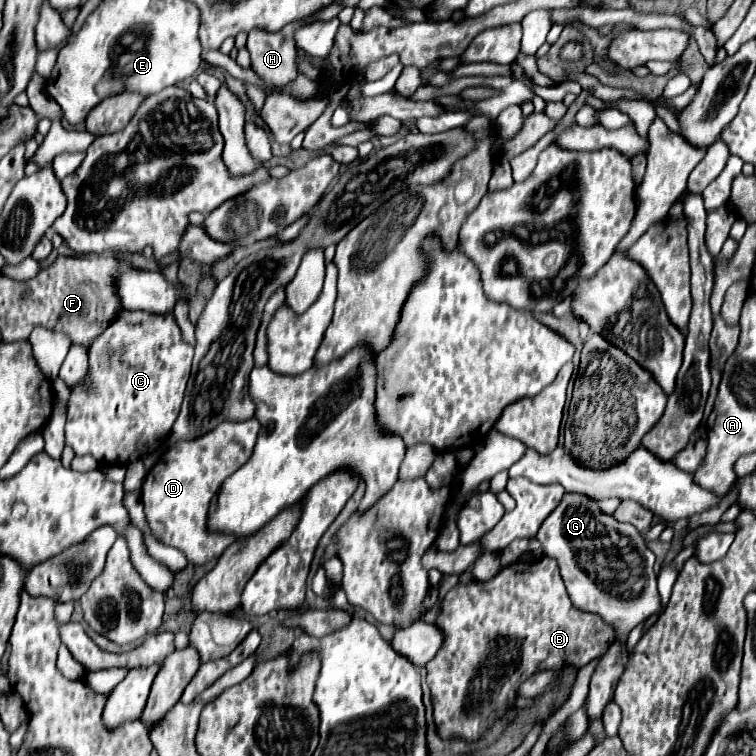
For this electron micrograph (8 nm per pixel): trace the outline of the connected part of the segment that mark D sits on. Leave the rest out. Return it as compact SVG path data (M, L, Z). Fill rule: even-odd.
M256 417L248 421L226 421L210 433L174 443L146 475L142 485L142 505L152 533L170 547L180 549L192 565L204 565L218 559L238 537L214 533L208 529L210 501L220 485L238 471L252 455L260 423Z

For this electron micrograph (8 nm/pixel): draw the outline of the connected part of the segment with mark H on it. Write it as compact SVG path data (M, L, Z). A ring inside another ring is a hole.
M300 21L286 25L276 35L266 35L266 31L248 33L246 49L250 51L252 71L264 81L266 93L280 91L298 77L292 33L300 25Z

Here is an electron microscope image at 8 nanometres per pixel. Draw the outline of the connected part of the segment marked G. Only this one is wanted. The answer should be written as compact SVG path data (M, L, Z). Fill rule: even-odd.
M566 493L558 507L540 525L536 539L542 543L544 553L558 561L560 575L574 607L600 615L606 623L614 625L616 635L622 631L628 633L638 623L662 613L656 575L652 571L654 553L646 547L646 541L636 527L618 523L612 515L602 513L598 503L588 501L594 499ZM594 549L602 549L606 559L594 557Z

